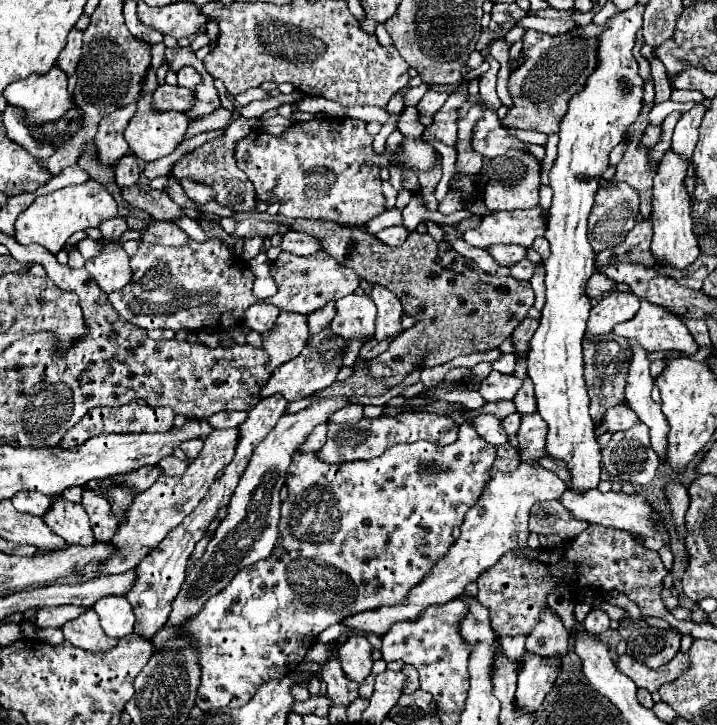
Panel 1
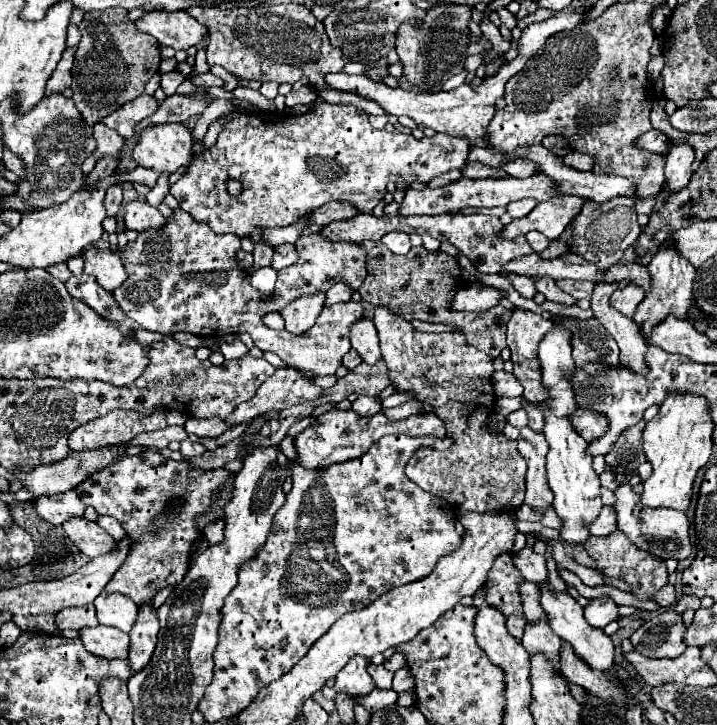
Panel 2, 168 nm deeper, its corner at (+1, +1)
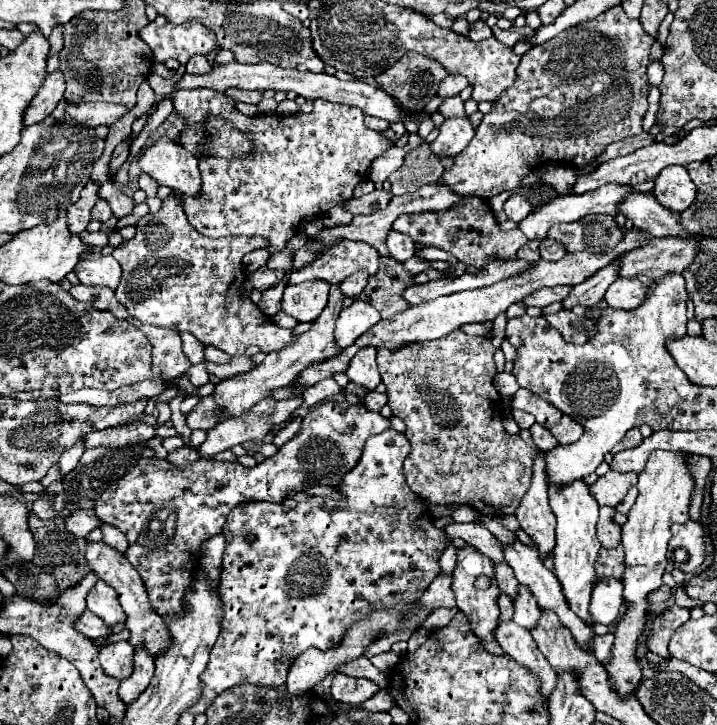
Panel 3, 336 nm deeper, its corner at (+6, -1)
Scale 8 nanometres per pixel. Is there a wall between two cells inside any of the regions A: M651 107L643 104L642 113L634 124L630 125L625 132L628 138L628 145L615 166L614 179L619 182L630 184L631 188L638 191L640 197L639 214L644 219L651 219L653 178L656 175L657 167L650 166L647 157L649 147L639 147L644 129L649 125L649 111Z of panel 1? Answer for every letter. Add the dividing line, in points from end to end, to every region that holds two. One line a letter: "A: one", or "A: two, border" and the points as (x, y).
A: one

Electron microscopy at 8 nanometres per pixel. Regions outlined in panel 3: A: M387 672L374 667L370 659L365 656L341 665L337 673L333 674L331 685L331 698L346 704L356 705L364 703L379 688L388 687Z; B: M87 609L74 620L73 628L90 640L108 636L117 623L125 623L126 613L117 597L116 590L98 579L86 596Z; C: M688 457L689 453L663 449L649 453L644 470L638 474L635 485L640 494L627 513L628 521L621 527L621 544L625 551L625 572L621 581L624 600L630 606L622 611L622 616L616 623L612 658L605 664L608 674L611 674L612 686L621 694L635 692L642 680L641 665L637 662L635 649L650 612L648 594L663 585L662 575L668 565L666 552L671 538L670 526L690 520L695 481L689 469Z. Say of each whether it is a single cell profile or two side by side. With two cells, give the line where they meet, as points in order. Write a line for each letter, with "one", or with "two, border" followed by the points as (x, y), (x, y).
A: two, border (337, 672), (367, 678), (378, 688)
B: two, border (87, 609), (89, 608), (110, 628)
C: one

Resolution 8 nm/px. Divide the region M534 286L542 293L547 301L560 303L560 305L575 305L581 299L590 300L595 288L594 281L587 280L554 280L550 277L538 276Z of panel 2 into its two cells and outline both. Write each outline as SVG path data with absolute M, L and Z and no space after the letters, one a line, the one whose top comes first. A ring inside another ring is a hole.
M538 276L534 280L534 286L539 293L542 293L547 301L552 301L553 303L560 303L560 305L575 305L576 300L572 298L571 295L564 293L557 284L555 280L550 277Z
M563 279L555 280L555 284L557 284L557 287L564 293L575 298L576 302L581 299L590 300L591 294L593 294L593 288L595 288L594 281L587 280Z

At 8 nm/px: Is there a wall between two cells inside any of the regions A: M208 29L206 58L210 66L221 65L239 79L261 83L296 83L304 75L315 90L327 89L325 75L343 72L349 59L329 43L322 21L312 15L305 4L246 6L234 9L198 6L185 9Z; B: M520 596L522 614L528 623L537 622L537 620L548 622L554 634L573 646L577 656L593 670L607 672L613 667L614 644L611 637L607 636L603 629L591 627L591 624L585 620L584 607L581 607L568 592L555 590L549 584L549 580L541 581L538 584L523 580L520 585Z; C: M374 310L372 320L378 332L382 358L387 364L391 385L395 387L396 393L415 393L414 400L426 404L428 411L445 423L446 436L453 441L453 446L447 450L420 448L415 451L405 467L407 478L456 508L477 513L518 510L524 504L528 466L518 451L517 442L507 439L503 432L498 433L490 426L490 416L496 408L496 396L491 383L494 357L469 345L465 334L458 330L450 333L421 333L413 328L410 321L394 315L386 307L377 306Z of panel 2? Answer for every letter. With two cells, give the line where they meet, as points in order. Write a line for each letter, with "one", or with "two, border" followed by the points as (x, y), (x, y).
A: one
B: two, border (538, 584), (538, 602), (548, 621)
C: one

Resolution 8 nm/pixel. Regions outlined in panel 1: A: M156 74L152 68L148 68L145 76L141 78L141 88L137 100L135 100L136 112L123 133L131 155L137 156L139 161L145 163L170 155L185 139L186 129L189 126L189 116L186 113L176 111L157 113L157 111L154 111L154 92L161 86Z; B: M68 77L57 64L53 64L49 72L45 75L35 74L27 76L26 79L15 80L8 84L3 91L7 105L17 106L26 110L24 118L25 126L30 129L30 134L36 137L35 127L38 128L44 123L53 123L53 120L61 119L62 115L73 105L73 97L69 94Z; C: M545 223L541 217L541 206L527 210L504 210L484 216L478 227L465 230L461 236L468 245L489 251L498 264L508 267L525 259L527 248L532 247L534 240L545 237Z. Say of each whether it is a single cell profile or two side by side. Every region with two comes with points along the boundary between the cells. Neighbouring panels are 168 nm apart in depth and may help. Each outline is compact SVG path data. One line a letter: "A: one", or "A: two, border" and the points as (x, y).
A: one
B: one
C: two, border (526, 249), (521, 245), (497, 243), (489, 250)

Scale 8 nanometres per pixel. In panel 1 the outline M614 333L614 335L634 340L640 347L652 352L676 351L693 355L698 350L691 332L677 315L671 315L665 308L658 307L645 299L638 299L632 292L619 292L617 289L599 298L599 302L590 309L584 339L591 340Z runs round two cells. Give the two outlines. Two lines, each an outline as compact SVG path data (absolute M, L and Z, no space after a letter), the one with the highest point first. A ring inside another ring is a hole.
M617 289L609 292L607 295L599 298L599 302L590 309L588 323L584 339L591 340L599 338L599 336L606 336L613 333L614 326L631 320L640 308L640 299L632 292L619 292Z
M640 299L640 308L636 315L631 320L616 324L613 333L614 335L628 338L628 341L634 340L648 353L674 350L682 352L682 354L693 355L699 348L691 332L689 332L677 315L671 315L665 308L658 307L657 304L653 304L645 299Z

